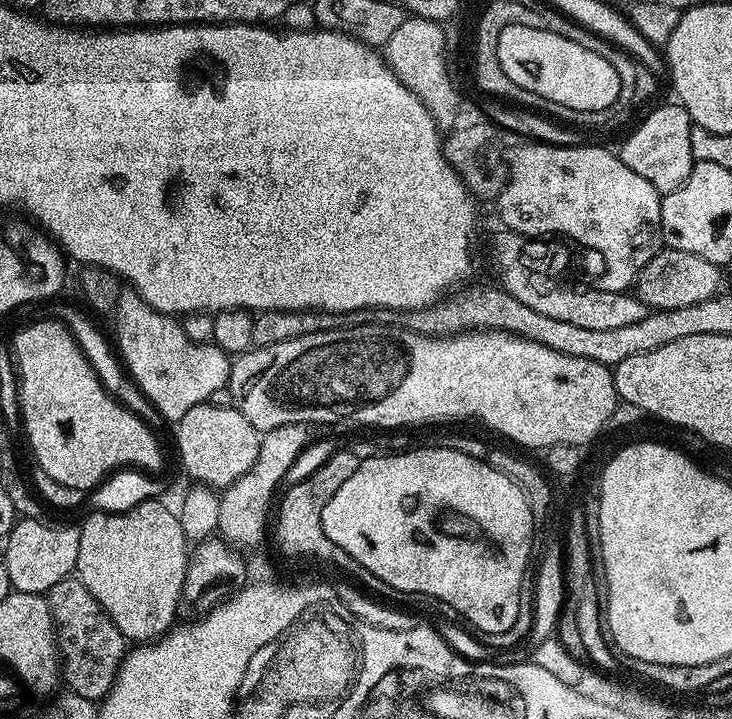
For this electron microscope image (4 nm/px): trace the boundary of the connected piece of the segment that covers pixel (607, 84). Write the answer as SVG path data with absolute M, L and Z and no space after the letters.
M517 22L514 27L508 28L508 32L504 32L504 40L500 40L498 62L502 68L508 68L515 84L527 86L537 94L551 94L555 99L565 99L568 104L577 103L579 107L594 110L612 100L620 79L603 54L583 48L575 44L575 39L555 30L528 24Z

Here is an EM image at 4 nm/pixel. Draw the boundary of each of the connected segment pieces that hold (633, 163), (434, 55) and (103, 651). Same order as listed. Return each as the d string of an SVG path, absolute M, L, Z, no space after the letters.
M673 102L665 108L656 108L644 121L641 119L632 131L627 133L623 148L618 155L625 166L642 174L661 194L667 194L680 187L692 173L692 151L690 134L693 130L691 116L679 103Z
M406 18L398 30L394 30L386 45L386 59L393 72L402 74L405 86L423 101L440 126L452 124L456 120L456 88L448 77L444 51L446 45L443 34L432 24L426 24L422 18Z
M75 575L67 576L47 592L55 620L58 651L62 657L62 680L69 689L93 702L103 701L114 686L120 663L126 655L126 641L108 611Z

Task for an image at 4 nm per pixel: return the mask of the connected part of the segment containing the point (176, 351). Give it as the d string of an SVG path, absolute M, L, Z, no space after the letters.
M121 291L114 305L115 316L114 344L119 359L127 375L136 379L135 387L147 396L165 421L179 422L186 410L211 401L215 397L212 395L227 385L229 353L213 343L196 344L186 338L184 325L177 317L156 312L137 292Z

